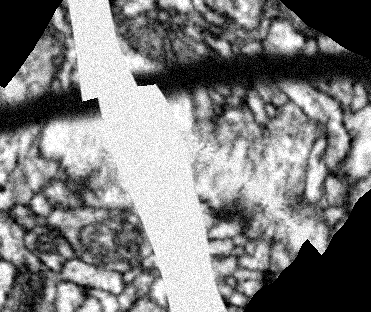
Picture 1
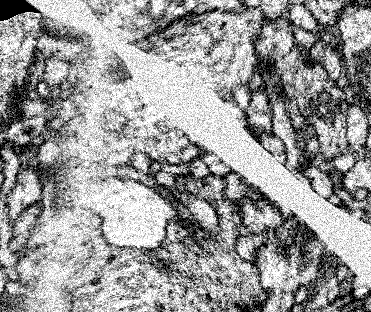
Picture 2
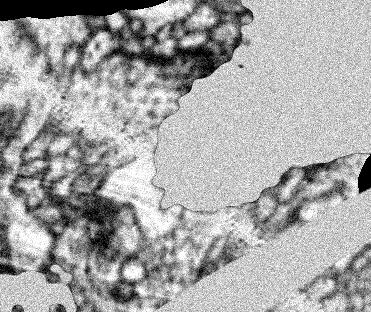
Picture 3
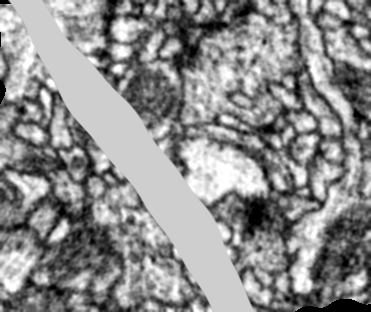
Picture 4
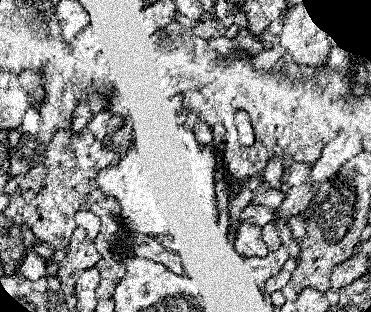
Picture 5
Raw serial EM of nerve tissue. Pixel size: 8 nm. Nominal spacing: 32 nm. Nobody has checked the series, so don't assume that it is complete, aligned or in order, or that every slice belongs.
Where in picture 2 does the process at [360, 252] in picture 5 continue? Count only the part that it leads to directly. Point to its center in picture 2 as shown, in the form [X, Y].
[358, 129]

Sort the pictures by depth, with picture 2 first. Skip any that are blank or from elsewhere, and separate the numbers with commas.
2, 3, 4, 1, 5

